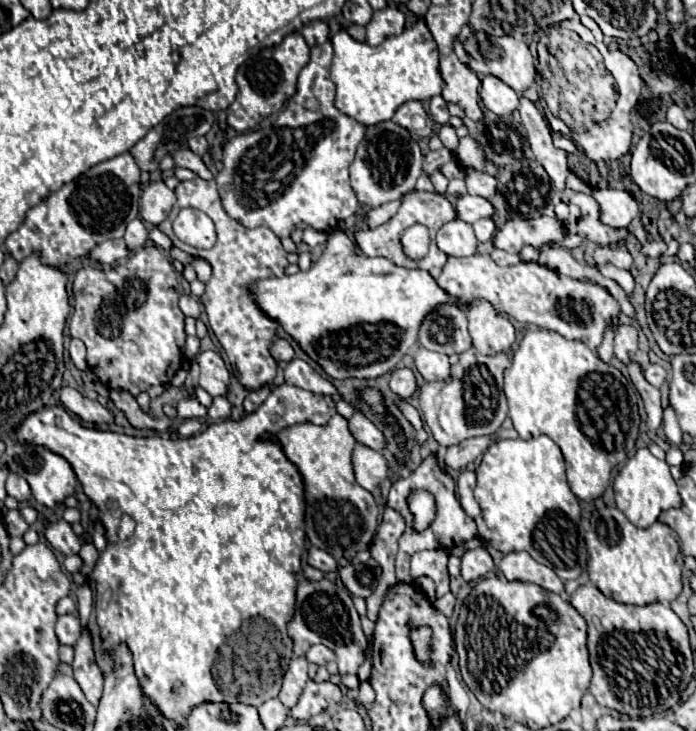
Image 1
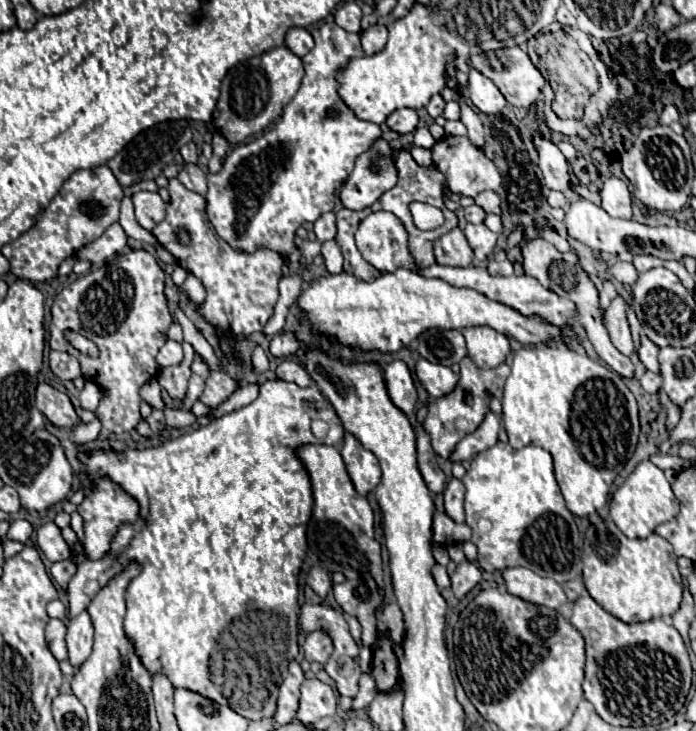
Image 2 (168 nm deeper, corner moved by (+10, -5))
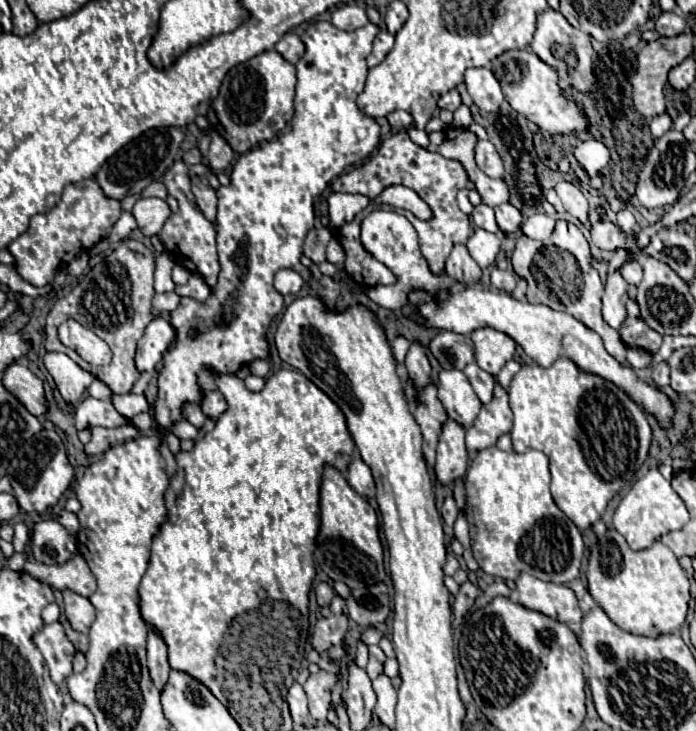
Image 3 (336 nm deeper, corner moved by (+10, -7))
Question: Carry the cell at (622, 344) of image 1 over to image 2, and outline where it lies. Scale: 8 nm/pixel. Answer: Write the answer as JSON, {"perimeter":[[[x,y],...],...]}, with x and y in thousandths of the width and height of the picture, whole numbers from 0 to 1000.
{"perimeter":[[[886,404],[878,417],[869,423],[869,447],[878,458],[881,472],[901,488],[907,488],[912,483],[912,472],[907,464],[907,453],[904,453],[904,442],[898,434],[898,409],[892,404]]]}

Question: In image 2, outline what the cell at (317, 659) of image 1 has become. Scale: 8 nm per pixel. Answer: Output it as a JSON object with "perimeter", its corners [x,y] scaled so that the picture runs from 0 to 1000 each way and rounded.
{"perimeter":[[[447,863],[438,874],[435,888],[438,888],[441,904],[467,907],[478,893],[478,877],[473,874],[473,869],[467,869],[467,863]]]}

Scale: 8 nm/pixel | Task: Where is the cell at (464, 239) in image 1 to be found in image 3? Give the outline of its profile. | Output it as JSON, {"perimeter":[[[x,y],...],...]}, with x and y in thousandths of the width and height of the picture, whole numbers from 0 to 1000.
{"perimeter":[[[662,332],[654,335],[651,343],[645,346],[645,352],[639,357],[639,371],[645,379],[662,384],[665,390],[682,390],[691,379],[688,363],[677,354],[671,338]]]}

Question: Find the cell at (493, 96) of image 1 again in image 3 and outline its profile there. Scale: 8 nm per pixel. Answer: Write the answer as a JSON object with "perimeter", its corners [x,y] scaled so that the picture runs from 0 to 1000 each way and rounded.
{"perimeter":[[[697,92],[671,94],[668,116],[671,116],[671,124],[674,124],[680,141],[691,152],[714,152],[720,146],[720,141],[726,138],[723,127],[720,127],[720,119],[717,119],[717,111]]]}

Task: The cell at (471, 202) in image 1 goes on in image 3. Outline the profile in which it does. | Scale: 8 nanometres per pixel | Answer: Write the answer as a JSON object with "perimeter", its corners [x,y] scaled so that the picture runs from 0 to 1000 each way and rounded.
{"perimeter":[[[694,278],[680,286],[677,297],[680,297],[680,305],[682,305],[685,311],[691,311],[691,313],[697,313],[697,316],[703,316],[703,319],[711,319],[711,316],[717,313],[714,305],[711,305],[708,286],[700,283],[700,280],[694,280]]]}

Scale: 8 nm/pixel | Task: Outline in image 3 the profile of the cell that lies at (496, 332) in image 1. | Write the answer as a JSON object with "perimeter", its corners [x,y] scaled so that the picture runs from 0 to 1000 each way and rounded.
{"perimeter":[[[703,447],[680,453],[674,461],[682,472],[685,499],[705,513],[717,510],[717,505],[737,488],[743,475],[743,469],[734,461]]]}

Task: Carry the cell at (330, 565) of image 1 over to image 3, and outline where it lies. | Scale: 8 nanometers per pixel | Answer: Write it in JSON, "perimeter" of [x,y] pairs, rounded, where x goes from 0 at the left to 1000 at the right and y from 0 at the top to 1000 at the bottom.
{"perimeter":[[[458,798],[455,803],[453,803],[453,814],[455,814],[455,825],[464,830],[464,828],[473,828],[476,825],[476,819],[478,819],[478,803],[476,800],[470,800],[470,798]]]}

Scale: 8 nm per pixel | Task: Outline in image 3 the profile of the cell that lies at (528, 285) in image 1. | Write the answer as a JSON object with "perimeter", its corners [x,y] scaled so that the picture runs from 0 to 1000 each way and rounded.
{"perimeter":[[[542,286],[542,289],[530,291],[519,305],[519,332],[527,346],[533,346],[545,360],[556,363],[570,376],[568,390],[542,390],[542,393],[527,393],[527,398],[524,398],[533,412],[539,412],[542,417],[547,417],[559,425],[570,425],[570,423],[576,423],[576,417],[582,417],[582,401],[588,401],[588,395],[593,395],[593,390],[599,390],[599,395],[616,395],[616,398],[631,398],[631,395],[648,398],[651,393],[659,393],[659,387],[654,382],[648,382],[642,373],[628,376],[616,368],[611,352],[602,343],[602,335],[599,335],[599,316],[579,294],[570,294],[568,289]]]}

